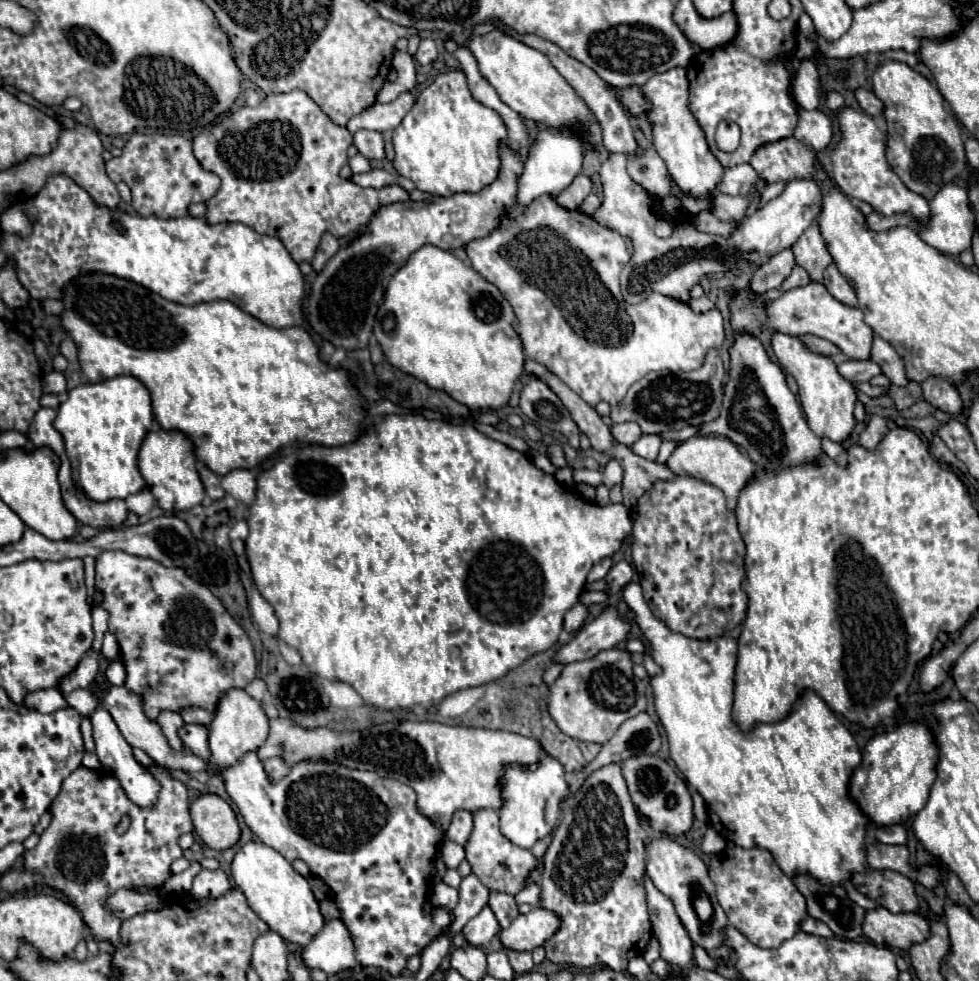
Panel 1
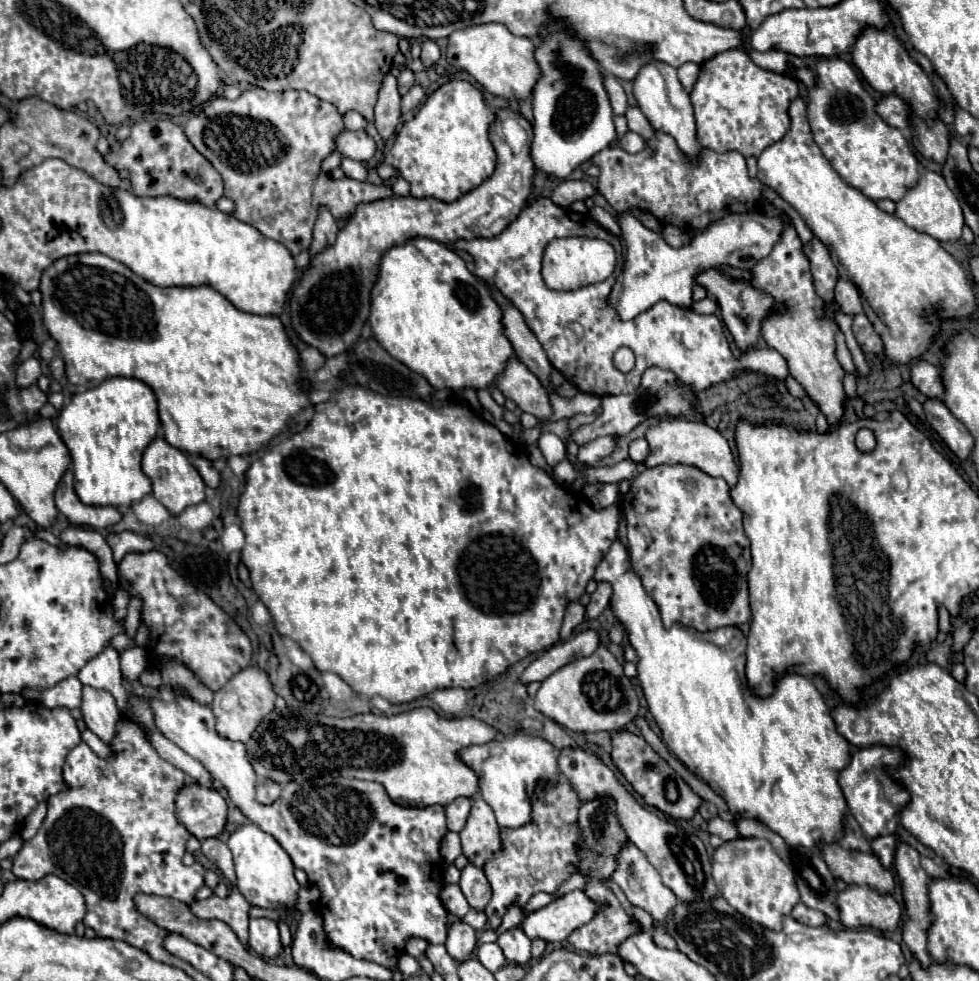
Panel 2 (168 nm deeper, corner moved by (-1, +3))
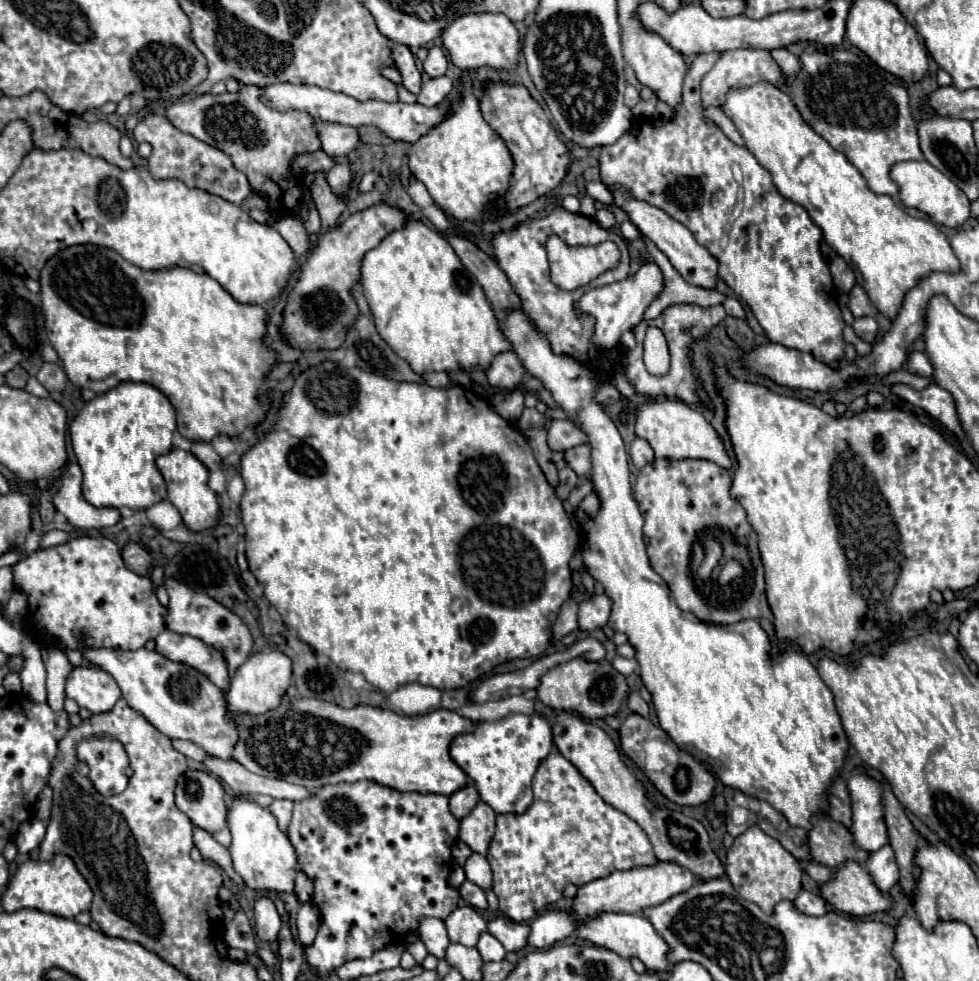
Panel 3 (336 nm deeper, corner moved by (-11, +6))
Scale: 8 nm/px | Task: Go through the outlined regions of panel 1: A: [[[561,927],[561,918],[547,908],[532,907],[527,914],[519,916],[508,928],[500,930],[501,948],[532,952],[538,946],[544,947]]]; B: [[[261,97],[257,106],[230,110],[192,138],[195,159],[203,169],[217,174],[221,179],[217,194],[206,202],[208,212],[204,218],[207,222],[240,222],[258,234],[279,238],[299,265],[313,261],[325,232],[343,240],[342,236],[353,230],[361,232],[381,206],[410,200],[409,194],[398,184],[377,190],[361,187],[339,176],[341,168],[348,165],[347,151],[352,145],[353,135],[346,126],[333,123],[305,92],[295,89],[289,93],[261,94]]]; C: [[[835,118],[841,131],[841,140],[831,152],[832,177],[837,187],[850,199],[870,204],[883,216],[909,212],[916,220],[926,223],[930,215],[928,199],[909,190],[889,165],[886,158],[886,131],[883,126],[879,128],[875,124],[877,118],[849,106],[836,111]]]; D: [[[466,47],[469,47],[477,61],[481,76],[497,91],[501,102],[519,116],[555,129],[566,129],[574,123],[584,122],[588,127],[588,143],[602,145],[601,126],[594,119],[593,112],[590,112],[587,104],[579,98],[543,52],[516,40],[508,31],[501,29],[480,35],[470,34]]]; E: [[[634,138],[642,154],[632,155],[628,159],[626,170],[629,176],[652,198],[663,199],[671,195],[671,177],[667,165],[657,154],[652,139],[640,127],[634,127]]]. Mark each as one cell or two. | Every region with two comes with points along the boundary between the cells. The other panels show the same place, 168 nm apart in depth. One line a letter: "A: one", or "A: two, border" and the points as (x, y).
A: one
B: one
C: one
D: one
E: one

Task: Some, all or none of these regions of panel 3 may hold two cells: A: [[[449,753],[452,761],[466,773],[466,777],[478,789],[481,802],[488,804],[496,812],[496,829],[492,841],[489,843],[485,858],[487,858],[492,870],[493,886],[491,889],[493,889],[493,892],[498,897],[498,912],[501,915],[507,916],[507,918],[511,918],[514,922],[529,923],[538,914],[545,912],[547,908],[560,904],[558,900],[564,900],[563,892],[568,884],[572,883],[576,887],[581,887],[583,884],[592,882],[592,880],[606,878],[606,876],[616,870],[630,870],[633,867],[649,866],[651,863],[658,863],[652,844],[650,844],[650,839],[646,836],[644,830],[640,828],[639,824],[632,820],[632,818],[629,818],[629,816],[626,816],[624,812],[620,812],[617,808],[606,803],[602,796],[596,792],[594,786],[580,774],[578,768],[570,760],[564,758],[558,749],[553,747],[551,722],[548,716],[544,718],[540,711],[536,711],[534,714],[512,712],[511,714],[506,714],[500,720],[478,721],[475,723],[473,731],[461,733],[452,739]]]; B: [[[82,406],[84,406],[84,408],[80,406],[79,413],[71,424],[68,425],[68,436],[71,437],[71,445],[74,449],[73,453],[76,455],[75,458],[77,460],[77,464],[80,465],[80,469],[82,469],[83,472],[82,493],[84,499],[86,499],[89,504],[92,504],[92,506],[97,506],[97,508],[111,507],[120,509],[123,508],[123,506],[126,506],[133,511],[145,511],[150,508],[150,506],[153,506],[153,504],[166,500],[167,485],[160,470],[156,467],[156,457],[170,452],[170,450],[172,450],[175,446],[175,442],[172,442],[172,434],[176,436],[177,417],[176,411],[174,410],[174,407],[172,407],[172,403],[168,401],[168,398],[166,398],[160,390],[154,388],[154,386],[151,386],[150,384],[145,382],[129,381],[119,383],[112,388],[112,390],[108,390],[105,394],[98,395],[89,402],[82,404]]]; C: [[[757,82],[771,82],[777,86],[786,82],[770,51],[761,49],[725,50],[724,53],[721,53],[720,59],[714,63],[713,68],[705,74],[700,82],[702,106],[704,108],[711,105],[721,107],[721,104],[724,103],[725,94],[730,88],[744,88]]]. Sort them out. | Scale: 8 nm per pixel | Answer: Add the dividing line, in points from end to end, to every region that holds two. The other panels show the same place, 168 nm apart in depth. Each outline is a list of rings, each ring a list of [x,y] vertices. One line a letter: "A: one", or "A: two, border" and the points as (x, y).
A: two, border (553, 747), (533, 773), (530, 783), (532, 799), (526, 809), (521, 813), (496, 815)
B: one
C: one

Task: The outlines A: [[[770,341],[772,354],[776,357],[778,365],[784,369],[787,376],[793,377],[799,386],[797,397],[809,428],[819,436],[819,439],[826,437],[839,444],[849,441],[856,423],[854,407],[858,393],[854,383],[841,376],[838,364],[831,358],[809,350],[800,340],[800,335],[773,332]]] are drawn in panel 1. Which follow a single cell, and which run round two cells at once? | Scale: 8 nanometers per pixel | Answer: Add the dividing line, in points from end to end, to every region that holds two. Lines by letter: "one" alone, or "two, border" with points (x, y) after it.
A: one

